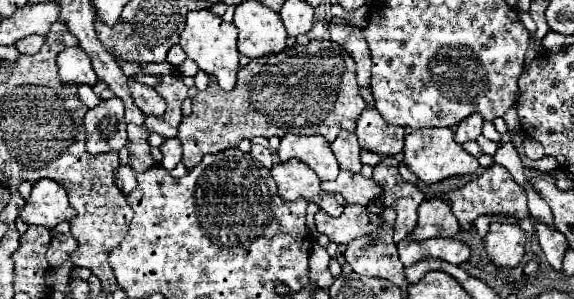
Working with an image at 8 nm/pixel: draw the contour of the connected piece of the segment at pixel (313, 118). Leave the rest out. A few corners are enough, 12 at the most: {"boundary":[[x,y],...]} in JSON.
{"boundary":[[333,41],[211,77],[181,121],[183,165],[257,135],[353,131],[367,107]]}

